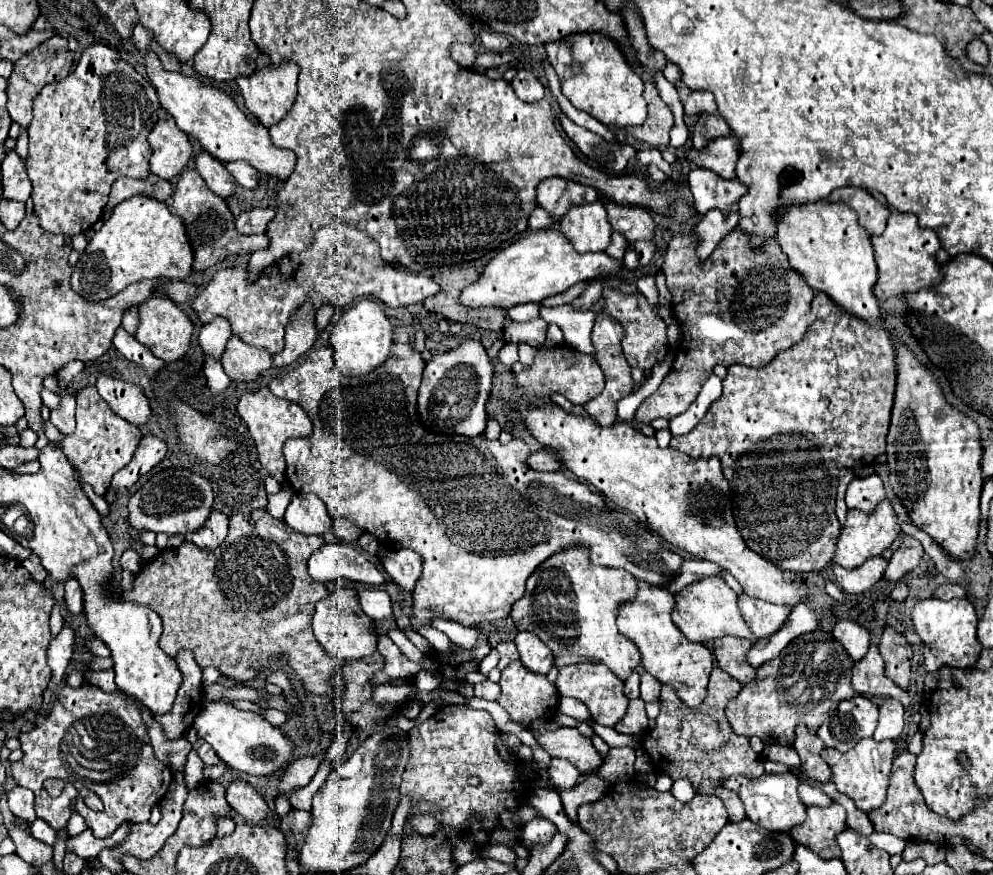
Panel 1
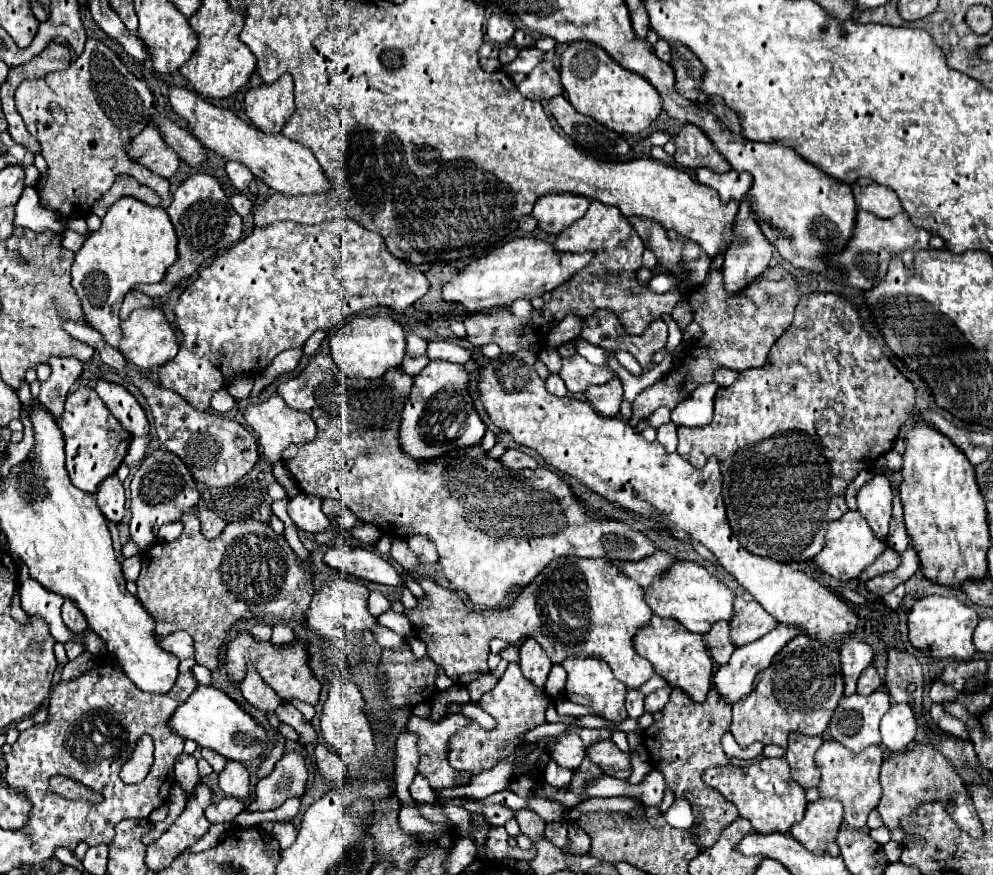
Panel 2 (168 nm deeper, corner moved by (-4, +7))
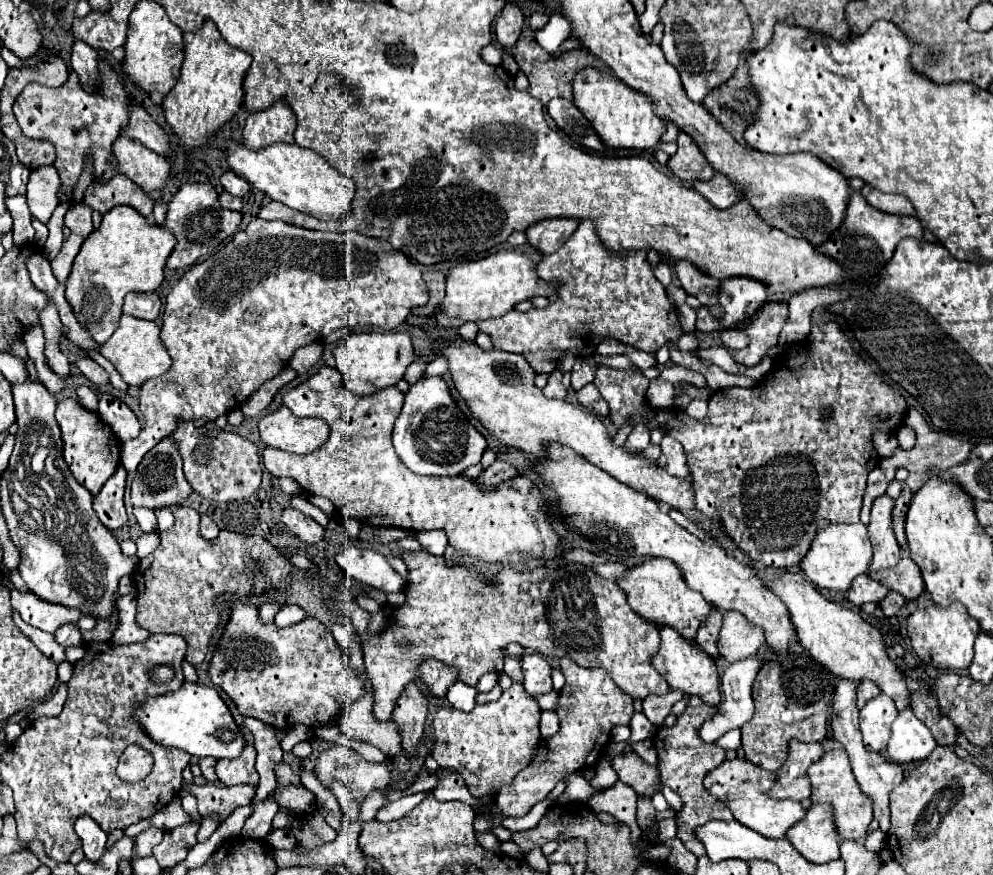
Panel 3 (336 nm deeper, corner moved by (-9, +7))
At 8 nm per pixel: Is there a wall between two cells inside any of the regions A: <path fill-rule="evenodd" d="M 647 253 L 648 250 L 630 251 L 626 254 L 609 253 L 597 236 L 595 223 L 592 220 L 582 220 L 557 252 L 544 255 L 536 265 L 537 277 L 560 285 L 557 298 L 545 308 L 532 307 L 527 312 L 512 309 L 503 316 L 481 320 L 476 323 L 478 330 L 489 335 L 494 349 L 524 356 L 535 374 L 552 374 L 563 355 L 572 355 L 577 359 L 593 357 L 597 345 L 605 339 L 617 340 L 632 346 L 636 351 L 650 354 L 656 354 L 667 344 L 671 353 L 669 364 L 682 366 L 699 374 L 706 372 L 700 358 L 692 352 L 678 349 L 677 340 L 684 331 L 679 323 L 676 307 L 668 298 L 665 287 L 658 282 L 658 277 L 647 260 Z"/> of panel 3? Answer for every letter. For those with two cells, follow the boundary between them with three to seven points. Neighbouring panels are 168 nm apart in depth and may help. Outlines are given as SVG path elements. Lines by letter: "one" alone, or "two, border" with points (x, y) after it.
A: one

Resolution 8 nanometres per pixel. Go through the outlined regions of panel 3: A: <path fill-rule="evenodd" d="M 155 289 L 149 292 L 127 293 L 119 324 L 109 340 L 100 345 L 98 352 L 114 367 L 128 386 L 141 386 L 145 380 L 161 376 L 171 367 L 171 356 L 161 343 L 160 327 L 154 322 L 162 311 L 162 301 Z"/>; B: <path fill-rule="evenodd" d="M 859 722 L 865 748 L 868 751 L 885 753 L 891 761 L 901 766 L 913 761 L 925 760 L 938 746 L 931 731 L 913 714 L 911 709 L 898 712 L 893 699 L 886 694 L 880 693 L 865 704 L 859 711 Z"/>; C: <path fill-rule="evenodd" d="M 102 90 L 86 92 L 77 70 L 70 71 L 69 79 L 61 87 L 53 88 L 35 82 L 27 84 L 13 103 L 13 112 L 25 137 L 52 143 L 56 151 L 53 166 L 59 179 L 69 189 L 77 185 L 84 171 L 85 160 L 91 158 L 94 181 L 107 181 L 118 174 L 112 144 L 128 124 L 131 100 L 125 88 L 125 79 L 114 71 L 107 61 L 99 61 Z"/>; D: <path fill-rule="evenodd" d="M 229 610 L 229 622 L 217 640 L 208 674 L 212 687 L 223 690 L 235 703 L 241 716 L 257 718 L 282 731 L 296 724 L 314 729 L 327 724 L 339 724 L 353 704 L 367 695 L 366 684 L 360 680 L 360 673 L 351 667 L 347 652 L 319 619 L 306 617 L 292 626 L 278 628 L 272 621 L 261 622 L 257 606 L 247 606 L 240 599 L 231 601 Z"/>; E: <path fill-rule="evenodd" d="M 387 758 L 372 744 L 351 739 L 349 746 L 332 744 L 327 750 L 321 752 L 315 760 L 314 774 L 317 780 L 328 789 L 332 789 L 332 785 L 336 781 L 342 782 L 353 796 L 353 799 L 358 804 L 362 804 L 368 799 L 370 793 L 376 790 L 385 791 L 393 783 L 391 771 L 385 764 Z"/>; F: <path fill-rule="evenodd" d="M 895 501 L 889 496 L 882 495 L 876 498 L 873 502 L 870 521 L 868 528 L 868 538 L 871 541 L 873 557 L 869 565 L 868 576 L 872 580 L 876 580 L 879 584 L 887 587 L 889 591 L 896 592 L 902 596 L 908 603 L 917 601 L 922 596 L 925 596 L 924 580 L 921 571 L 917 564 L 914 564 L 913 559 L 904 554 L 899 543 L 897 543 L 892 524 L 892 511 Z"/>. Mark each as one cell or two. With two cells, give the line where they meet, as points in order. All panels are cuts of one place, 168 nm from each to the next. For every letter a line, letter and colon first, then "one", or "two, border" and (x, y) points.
A: two, border (122, 314), (138, 317), (153, 321)
B: two, border (898, 712), (890, 725), (890, 735), (885, 752)
C: one
D: one
E: two, border (349, 746), (373, 763), (384, 763)
F: two, border (903, 553), (895, 565), (869, 571)

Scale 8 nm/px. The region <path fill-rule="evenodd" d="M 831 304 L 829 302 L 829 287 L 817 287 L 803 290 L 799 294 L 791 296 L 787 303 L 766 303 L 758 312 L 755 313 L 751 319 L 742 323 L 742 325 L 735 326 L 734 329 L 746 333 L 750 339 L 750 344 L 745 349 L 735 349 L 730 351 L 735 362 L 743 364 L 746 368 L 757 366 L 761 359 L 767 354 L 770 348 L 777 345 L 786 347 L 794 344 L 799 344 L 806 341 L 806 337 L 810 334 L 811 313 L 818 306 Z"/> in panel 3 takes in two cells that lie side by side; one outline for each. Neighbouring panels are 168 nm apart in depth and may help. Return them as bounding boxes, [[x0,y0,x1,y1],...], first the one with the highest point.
[[778,287,829,347],[730,303,787,368]]

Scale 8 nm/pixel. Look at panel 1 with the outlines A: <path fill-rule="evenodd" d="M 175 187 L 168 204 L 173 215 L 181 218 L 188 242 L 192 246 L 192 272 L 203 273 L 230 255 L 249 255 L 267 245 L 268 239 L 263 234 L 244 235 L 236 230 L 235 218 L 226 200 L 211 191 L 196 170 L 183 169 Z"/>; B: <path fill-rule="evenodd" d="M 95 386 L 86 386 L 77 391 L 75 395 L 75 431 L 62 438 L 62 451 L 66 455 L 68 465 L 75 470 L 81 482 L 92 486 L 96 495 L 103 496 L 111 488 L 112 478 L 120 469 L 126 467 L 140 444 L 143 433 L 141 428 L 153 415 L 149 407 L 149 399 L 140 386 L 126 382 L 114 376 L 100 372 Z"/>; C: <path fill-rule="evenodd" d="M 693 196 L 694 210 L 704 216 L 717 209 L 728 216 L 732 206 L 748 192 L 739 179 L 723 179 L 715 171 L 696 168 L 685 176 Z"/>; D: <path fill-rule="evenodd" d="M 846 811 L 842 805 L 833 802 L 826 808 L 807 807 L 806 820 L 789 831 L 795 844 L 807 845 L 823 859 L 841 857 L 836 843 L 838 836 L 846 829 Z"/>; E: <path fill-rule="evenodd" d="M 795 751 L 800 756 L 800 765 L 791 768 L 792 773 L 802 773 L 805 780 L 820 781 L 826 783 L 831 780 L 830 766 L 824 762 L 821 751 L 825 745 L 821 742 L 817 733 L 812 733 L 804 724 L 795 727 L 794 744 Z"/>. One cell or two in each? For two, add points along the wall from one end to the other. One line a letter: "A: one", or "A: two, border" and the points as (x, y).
A: one
B: two, border (95, 386), (99, 396), (118, 415), (140, 428)
C: one
D: one
E: one

